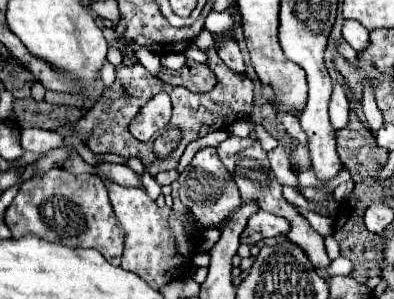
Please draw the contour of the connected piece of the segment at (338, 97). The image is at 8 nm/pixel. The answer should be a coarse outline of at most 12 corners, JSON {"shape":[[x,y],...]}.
{"shape":[[340,80],[332,84],[330,122],[336,130],[348,124],[348,100]]}

